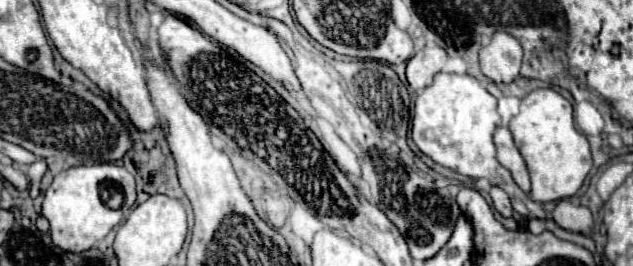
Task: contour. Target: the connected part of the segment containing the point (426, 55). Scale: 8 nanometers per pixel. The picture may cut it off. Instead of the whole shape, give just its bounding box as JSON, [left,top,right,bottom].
[407,46,447,90]

